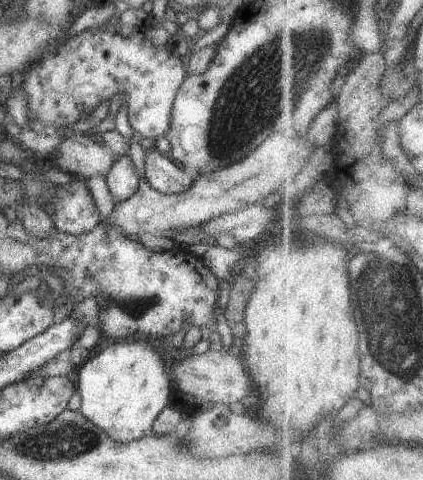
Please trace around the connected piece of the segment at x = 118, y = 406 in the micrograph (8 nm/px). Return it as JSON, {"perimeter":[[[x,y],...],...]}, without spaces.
{"perimeter":[[[117,338],[115,343],[109,343],[95,358],[88,359],[77,372],[76,392],[81,395],[79,413],[95,427],[103,430],[111,440],[129,444],[131,440],[139,440],[147,434],[152,434],[152,427],[157,416],[169,405],[171,398],[172,377],[165,370],[161,355],[145,338],[124,340]]]}

